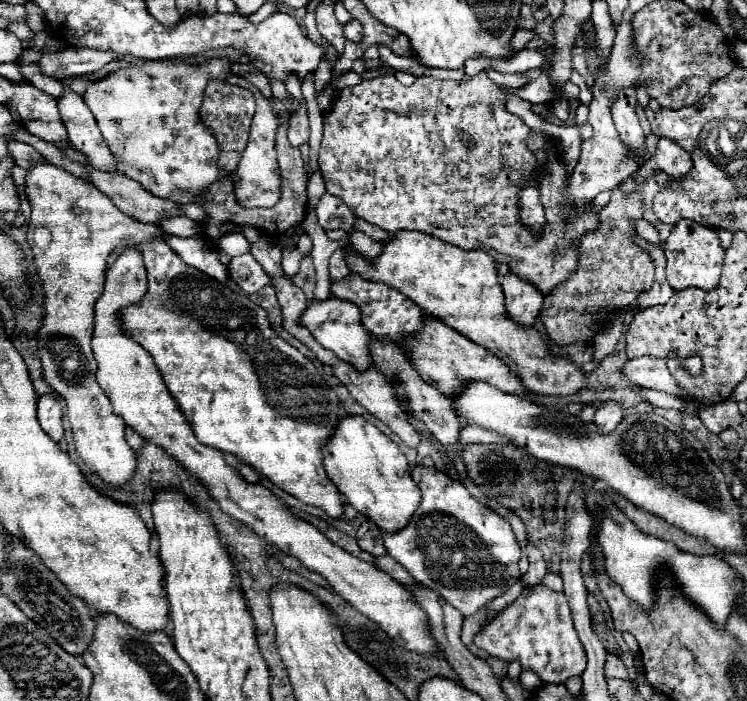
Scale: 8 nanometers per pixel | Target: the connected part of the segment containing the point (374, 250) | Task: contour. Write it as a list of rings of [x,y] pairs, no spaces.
[[[354,230],[354,232],[350,234],[350,246],[352,246],[352,250],[354,250],[356,254],[360,254],[362,258],[366,258],[368,262],[376,260],[376,258],[384,252],[384,246],[382,246],[380,242],[368,238],[366,234],[362,234],[362,232],[358,232],[358,230]]]

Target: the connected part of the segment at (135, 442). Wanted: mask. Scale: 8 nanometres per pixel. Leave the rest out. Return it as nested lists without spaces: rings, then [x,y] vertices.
[[[126,426],[125,438],[129,446],[134,450],[135,453],[140,452],[140,450],[142,449],[144,440],[137,432],[132,430],[129,426]]]

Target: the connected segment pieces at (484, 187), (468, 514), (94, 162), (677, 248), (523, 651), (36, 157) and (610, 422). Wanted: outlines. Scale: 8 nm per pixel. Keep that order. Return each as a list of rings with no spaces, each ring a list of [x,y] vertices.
[[[486,72],[460,82],[420,76],[412,86],[400,84],[392,74],[362,80],[362,84],[354,88],[340,90],[332,108],[324,112],[324,140],[318,156],[320,172],[326,190],[352,208],[358,218],[390,234],[416,230],[456,244],[462,250],[484,250],[496,262],[508,262],[510,270],[518,272],[518,276],[534,280],[534,284],[542,288],[542,294],[546,294],[574,272],[578,264],[578,258],[574,258],[576,240],[598,226],[598,214],[586,206],[586,212],[574,216],[572,222],[562,220],[562,204],[558,204],[558,200],[562,200],[568,176],[556,156],[556,148],[550,146],[550,168],[546,168],[546,176],[542,176],[542,204],[548,220],[546,232],[542,232],[542,240],[530,240],[530,232],[518,224],[518,188],[522,188],[522,180],[534,176],[534,156],[530,156],[526,148],[530,128],[506,110],[504,98],[506,92],[502,92]]]
[[[422,464],[412,466],[410,476],[422,490],[422,504],[406,528],[396,534],[382,532],[384,546],[420,586],[438,592],[462,616],[470,616],[520,580],[520,544],[508,520],[478,502],[462,482]]]
[[[66,86],[64,96],[58,100],[58,108],[66,124],[70,144],[86,156],[88,164],[100,172],[118,174],[118,162],[102,138],[98,126],[94,124],[94,116],[84,104],[82,96],[74,94]]]
[[[680,220],[668,240],[664,242],[666,254],[666,280],[674,290],[686,290],[690,286],[702,290],[714,290],[720,280],[720,270],[724,264],[724,248],[714,230],[702,228],[692,220]]]
[[[542,584],[526,586],[518,600],[496,614],[496,618],[488,618],[474,644],[506,662],[518,660],[522,668],[534,670],[542,682],[564,684],[568,678],[580,676],[586,668],[586,652],[574,632],[564,592],[554,592]]]
[[[14,142],[14,144],[10,144],[10,154],[14,156],[16,166],[26,168],[26,170],[34,168],[34,166],[40,164],[42,160],[48,162],[36,148],[32,148],[30,144],[24,144],[24,142]]]
[[[604,402],[602,408],[596,410],[596,416],[594,416],[594,424],[598,426],[598,430],[602,434],[610,434],[614,432],[614,428],[618,426],[618,422],[622,420],[622,404],[618,402]]]

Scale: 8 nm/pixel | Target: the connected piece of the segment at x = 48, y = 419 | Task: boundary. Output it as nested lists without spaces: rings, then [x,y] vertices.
[[[42,394],[38,398],[38,422],[46,434],[52,436],[52,440],[60,442],[64,436],[62,426],[62,408],[54,394]]]

